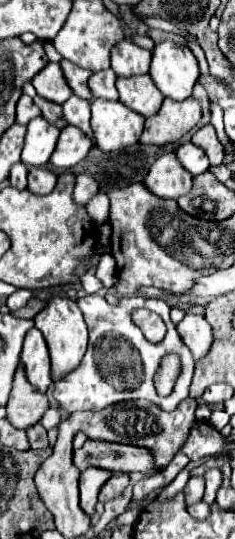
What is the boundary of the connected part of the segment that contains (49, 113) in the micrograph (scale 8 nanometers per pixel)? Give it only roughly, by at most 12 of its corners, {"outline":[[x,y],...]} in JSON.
{"outline":[[34,97],[34,103],[42,109],[42,117],[52,121],[58,129],[68,123],[62,115],[62,107]]}

